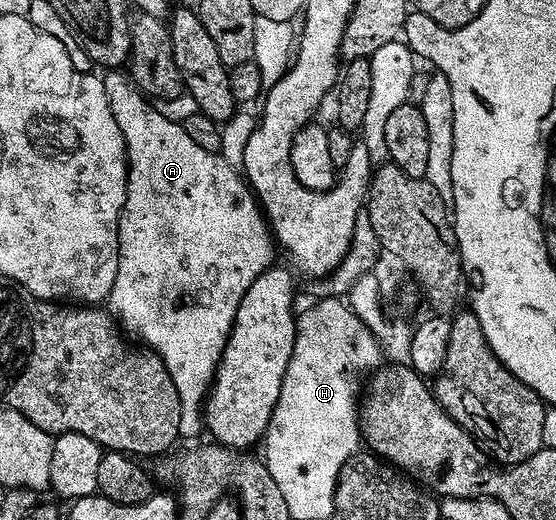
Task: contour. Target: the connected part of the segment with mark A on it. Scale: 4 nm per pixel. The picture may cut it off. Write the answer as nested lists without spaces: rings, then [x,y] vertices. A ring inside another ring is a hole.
[[[107,70],[104,75],[104,82],[110,108],[116,117],[116,125],[120,125],[120,133],[126,142],[126,161],[129,164],[126,168],[126,201],[122,206],[122,215],[118,218],[118,268],[116,269],[114,288],[110,291],[108,307],[117,316],[120,323],[120,318],[122,318],[123,324],[121,323],[121,326],[123,328],[126,326],[128,330],[135,331],[147,343],[143,344],[153,354],[161,358],[162,364],[168,369],[168,373],[180,393],[182,414],[190,417],[190,415],[196,414],[197,411],[199,414],[203,410],[210,385],[214,381],[214,373],[217,371],[218,363],[222,359],[222,350],[226,348],[226,338],[229,337],[230,331],[234,328],[236,309],[240,305],[244,293],[248,293],[252,281],[256,281],[256,277],[263,275],[271,264],[275,262],[275,248],[270,246],[270,231],[261,206],[255,205],[253,202],[251,202],[252,204],[234,203],[231,207],[226,204],[230,199],[230,190],[244,183],[241,174],[238,174],[239,176],[230,175],[233,171],[236,171],[235,164],[227,161],[221,153],[202,151],[200,145],[196,145],[196,141],[192,141],[192,137],[186,135],[181,122],[175,121],[173,123],[173,118],[158,119],[158,123],[150,123],[150,127],[142,127],[142,123],[138,123],[138,119],[142,119],[142,111],[138,111],[138,107],[142,107],[142,98],[144,96],[121,70]],[[138,139],[150,139],[150,143],[142,143],[142,147],[134,147],[134,143],[138,143]]]

